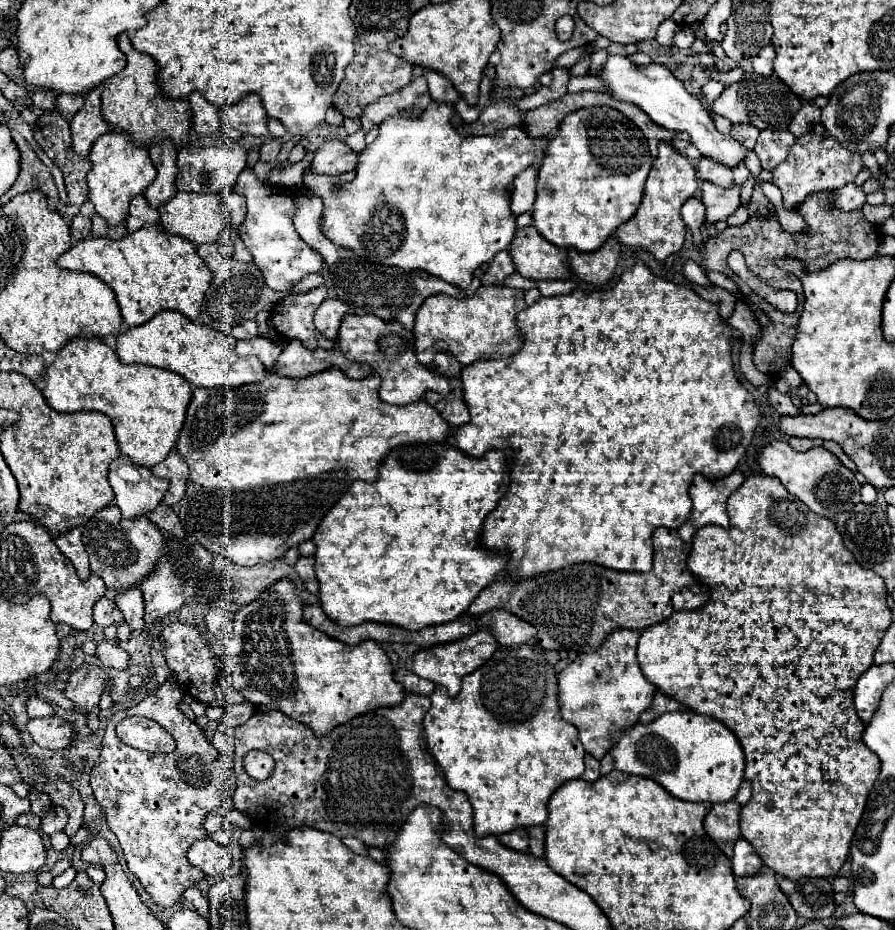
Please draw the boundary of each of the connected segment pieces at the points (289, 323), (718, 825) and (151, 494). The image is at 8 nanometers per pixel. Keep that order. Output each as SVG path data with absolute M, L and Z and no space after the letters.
M319 286L311 292L299 294L299 296L287 296L271 310L271 322L275 330L289 338L289 340L301 340L305 348L325 348L331 350L333 342L319 336L319 332L313 326L313 314L319 308L319 304L327 298L327 288Z
M743 780L737 796L723 804L713 804L709 814L705 816L705 832L715 840L715 844L723 850L727 858L733 856L733 844L739 840L739 812L751 800L751 784Z
M123 454L109 466L109 484L115 492L115 506L129 520L149 514L169 490L167 480L153 476L143 466L139 468Z

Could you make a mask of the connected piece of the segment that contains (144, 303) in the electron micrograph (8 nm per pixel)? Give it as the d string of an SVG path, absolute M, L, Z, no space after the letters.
M145 224L121 240L85 238L65 252L57 260L57 266L101 278L115 292L121 316L129 326L141 326L161 310L181 312L195 322L211 284L211 270L205 268L195 246L181 236L161 232L157 224Z

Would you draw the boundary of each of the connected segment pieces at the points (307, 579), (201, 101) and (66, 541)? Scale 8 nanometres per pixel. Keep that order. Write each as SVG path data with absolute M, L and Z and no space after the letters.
M301 556L301 558L295 562L295 572L297 572L297 576L303 580L305 590L309 590L311 594L317 594L319 584L317 584L317 578L315 578L315 572L313 572L313 562L315 562L313 556L309 556L309 558Z
M199 92L189 96L189 104L193 110L193 130L201 136L211 136L221 130L221 110L209 104Z
M73 528L61 536L55 538L55 544L57 548L61 548L61 552L71 558L75 570L77 570L77 576L81 580L89 578L91 576L91 570L89 570L89 558L87 558L87 552L85 552L85 546L81 542L81 528Z

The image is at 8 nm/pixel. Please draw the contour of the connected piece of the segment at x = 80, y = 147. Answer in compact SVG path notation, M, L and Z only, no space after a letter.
M95 88L87 94L83 108L71 118L71 144L79 156L89 156L93 142L111 132L113 128L101 116L101 90Z

